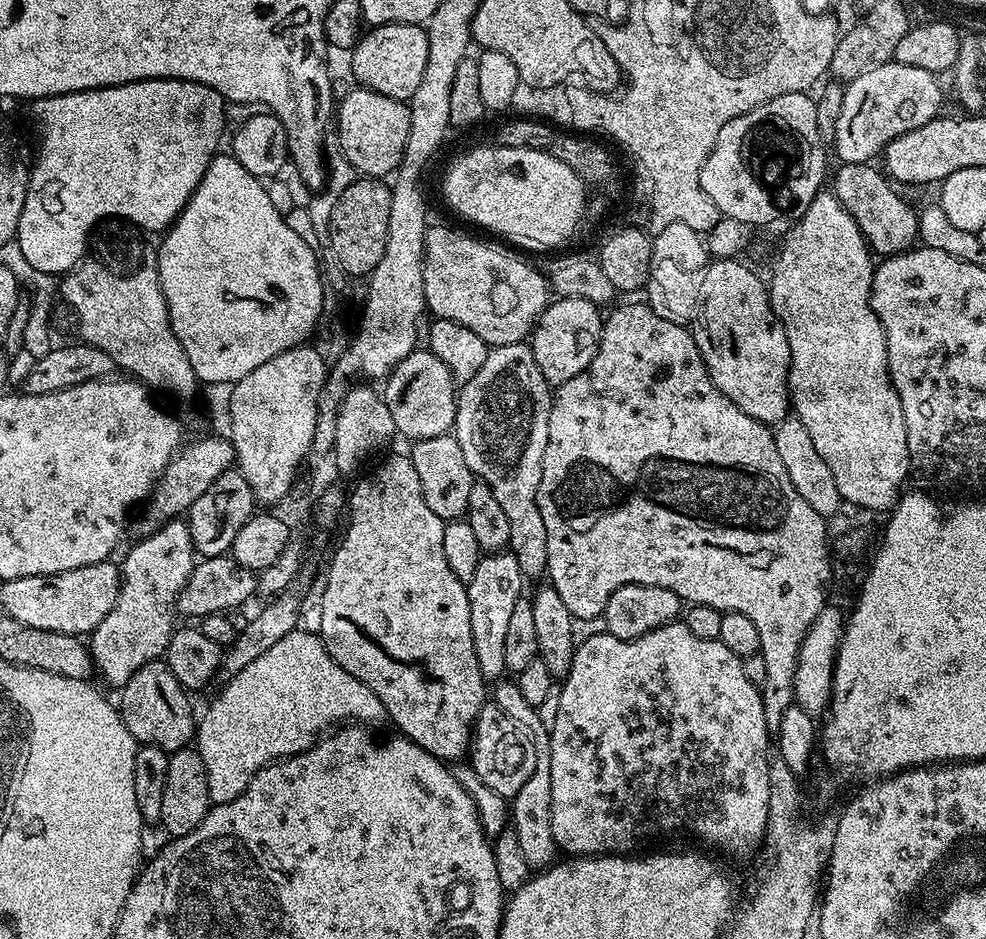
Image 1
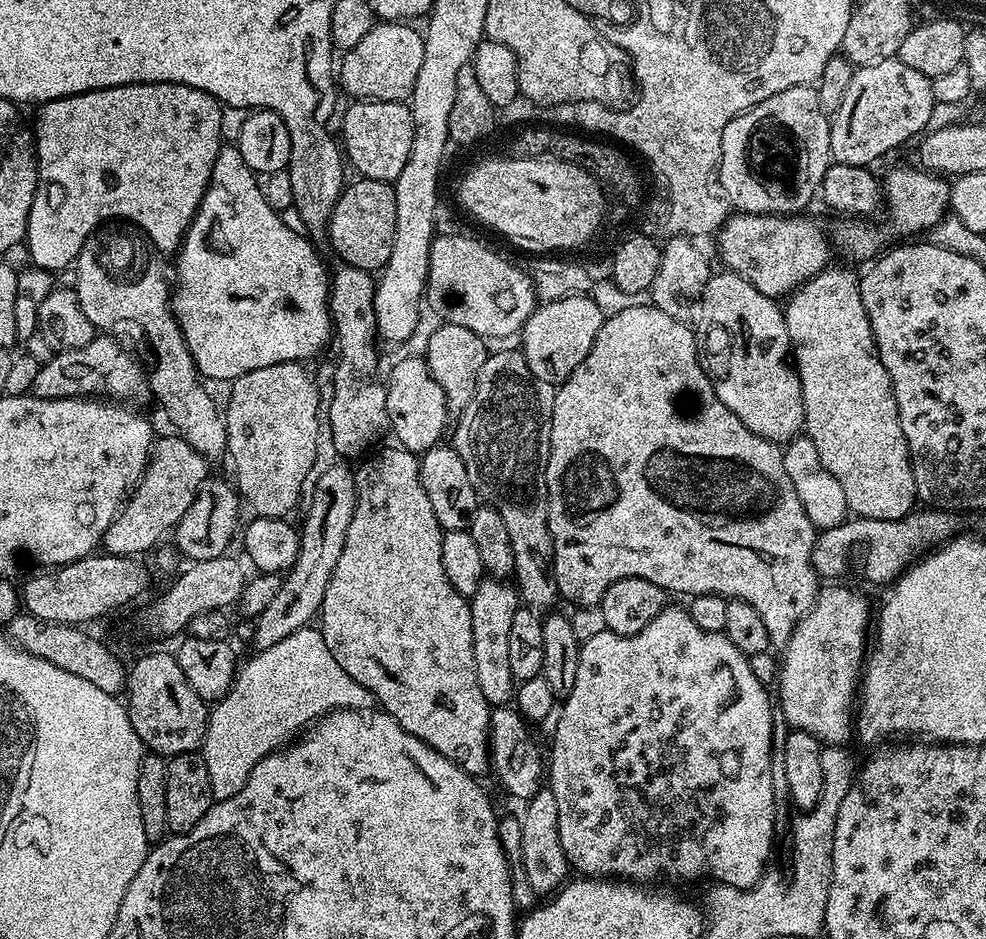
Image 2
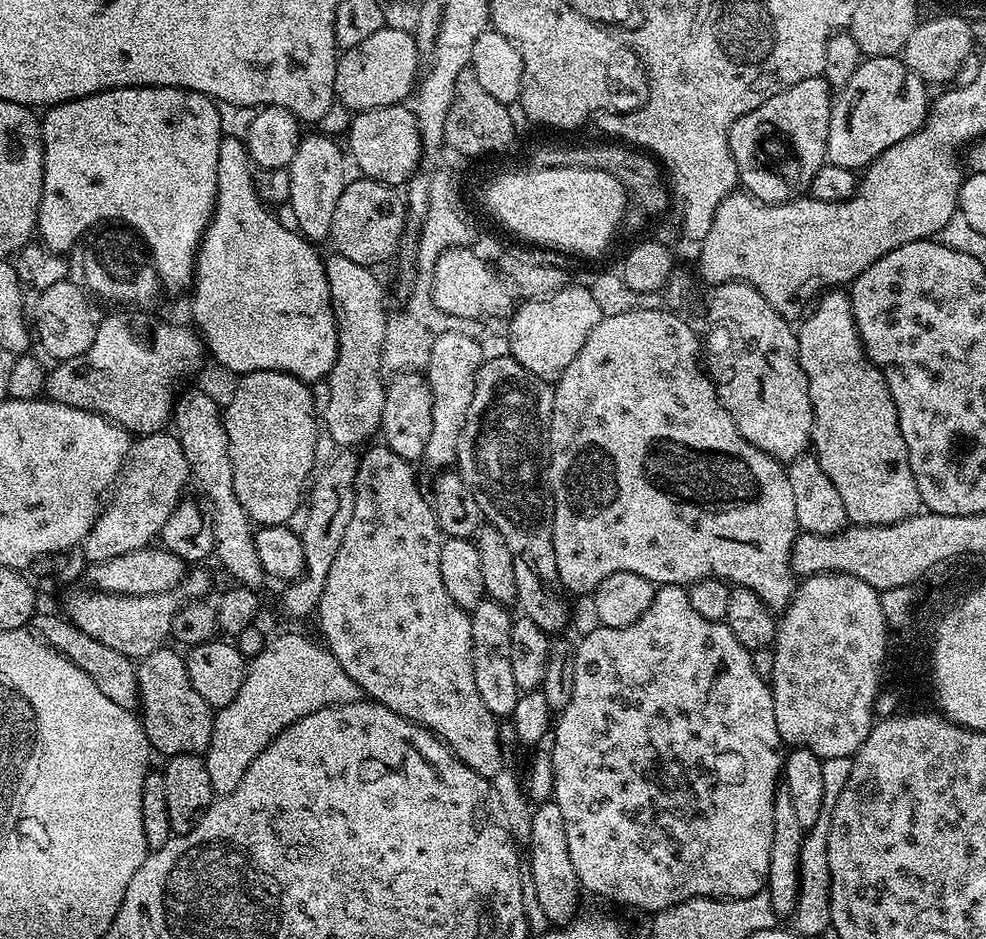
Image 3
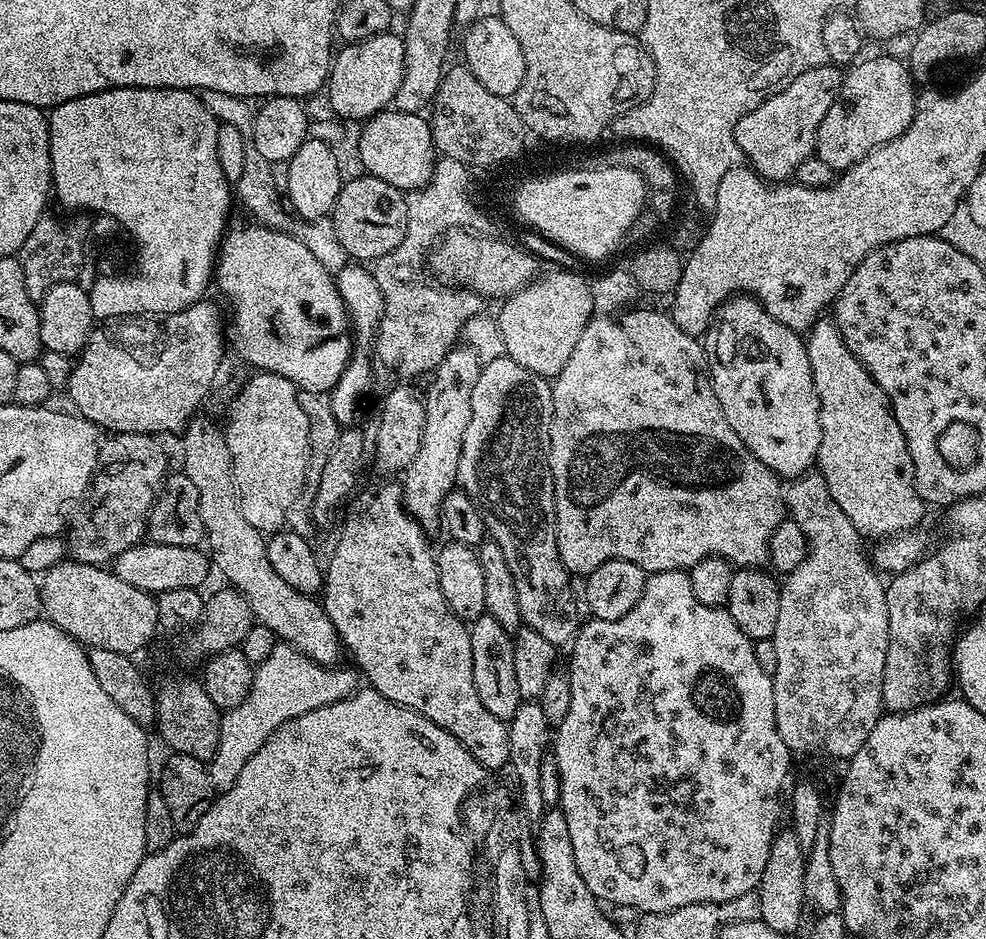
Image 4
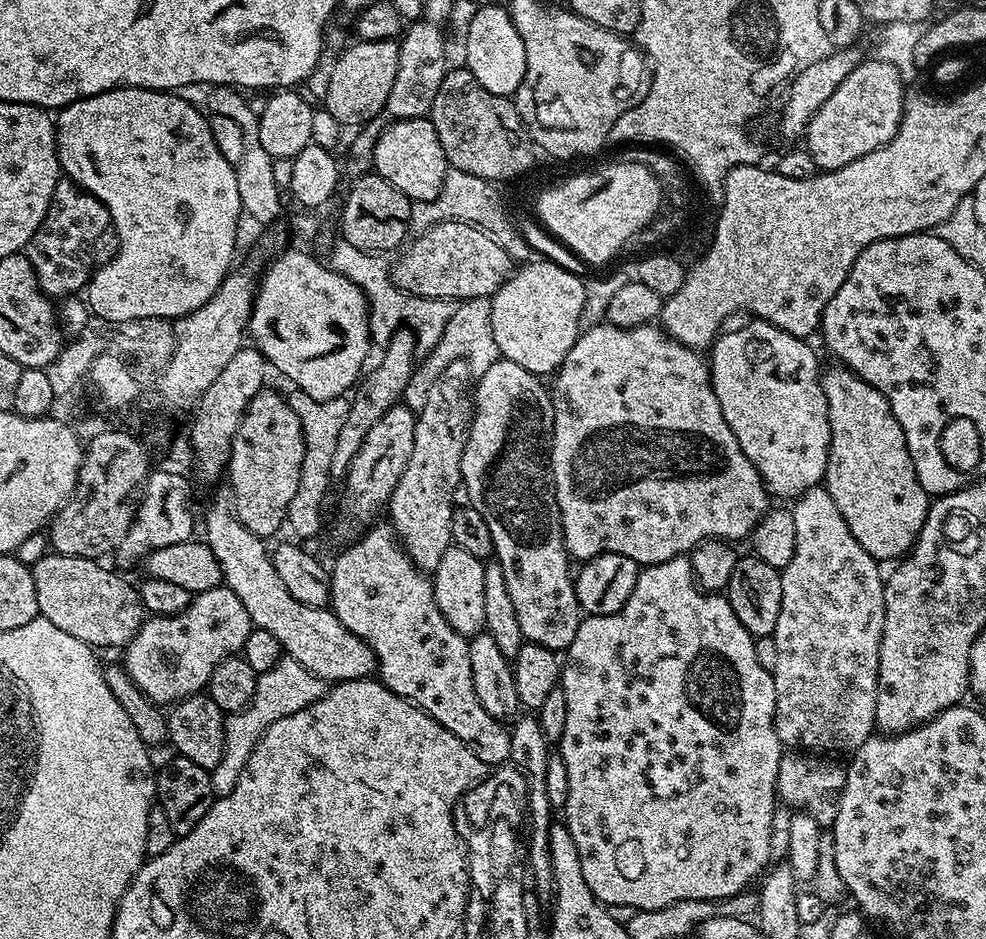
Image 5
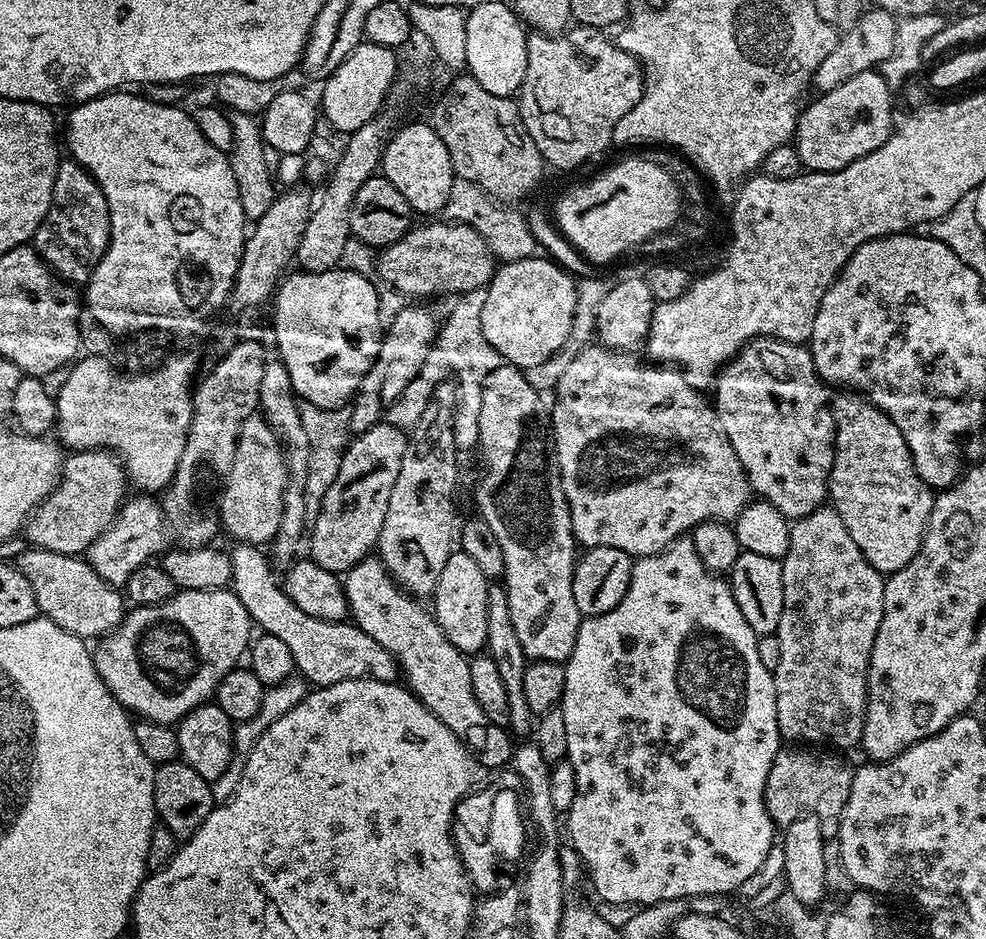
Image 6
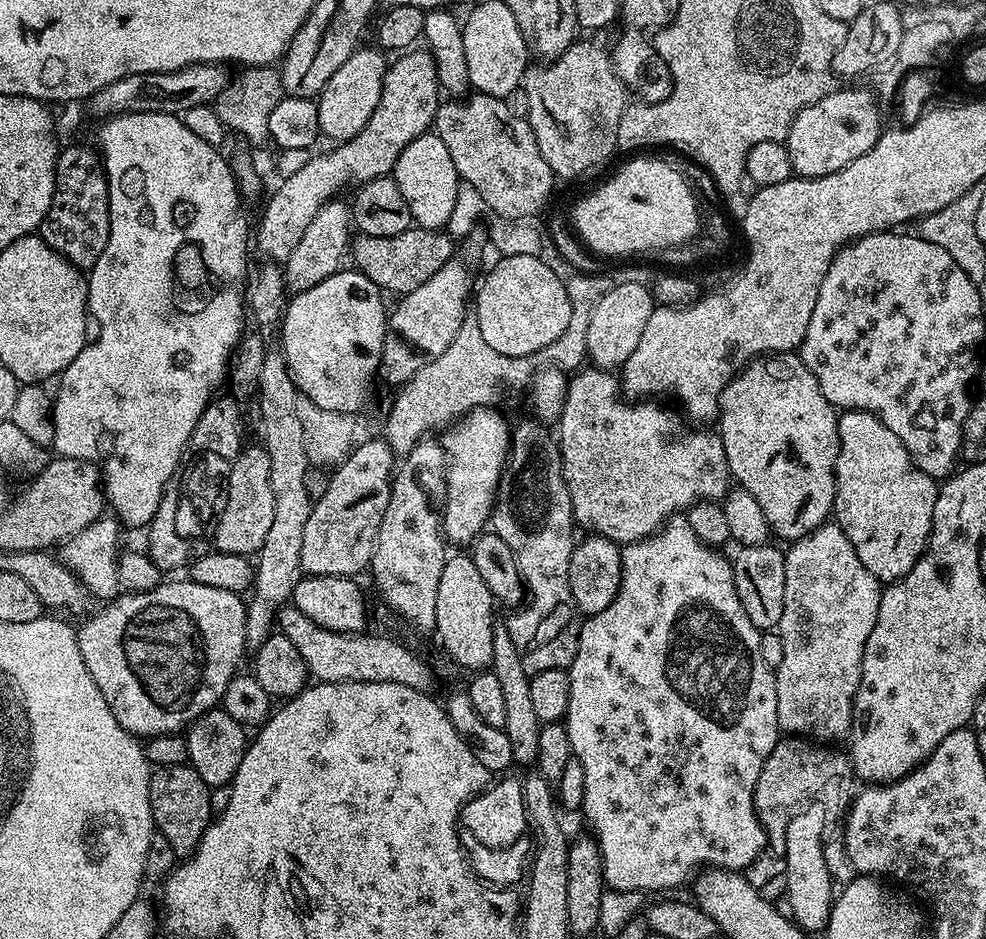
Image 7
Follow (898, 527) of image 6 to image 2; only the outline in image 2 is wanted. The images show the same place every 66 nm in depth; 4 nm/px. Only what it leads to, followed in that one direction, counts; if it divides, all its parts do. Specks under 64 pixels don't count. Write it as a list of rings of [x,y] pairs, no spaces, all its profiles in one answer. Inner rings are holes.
[[[829,266],[800,285],[787,297],[786,303],[788,305],[782,308],[782,322],[788,331],[788,341],[792,343],[794,367],[802,386],[803,431],[818,449],[822,466],[838,478],[846,493],[849,513],[879,520],[897,520],[907,516],[918,504],[912,458],[906,434],[902,434],[892,379],[890,374],[886,374],[886,366],[882,366],[874,334],[870,330],[870,318],[866,318],[866,310],[862,306],[857,273],[848,268]]]

